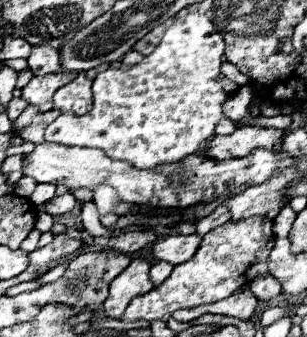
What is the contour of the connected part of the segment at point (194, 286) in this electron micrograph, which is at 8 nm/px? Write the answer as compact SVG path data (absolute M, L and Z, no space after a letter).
M266 215L244 219L238 223L230 221L212 229L202 237L202 243L194 253L194 257L188 259L186 263L176 265L172 275L162 285L134 299L134 303L126 307L126 315L122 315L122 319L124 321L136 321L136 319L168 321L172 311L176 309L190 309L190 307L208 305L230 297L234 291L248 287L250 281L254 281L258 275L270 273L266 259L274 247L274 241L276 237L272 231L272 221Z

